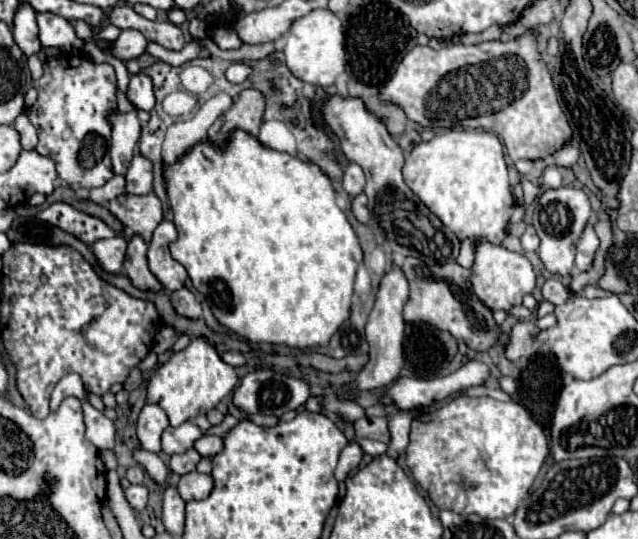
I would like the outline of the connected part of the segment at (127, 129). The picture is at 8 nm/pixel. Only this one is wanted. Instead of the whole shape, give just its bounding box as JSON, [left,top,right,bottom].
[107,110,139,174]

